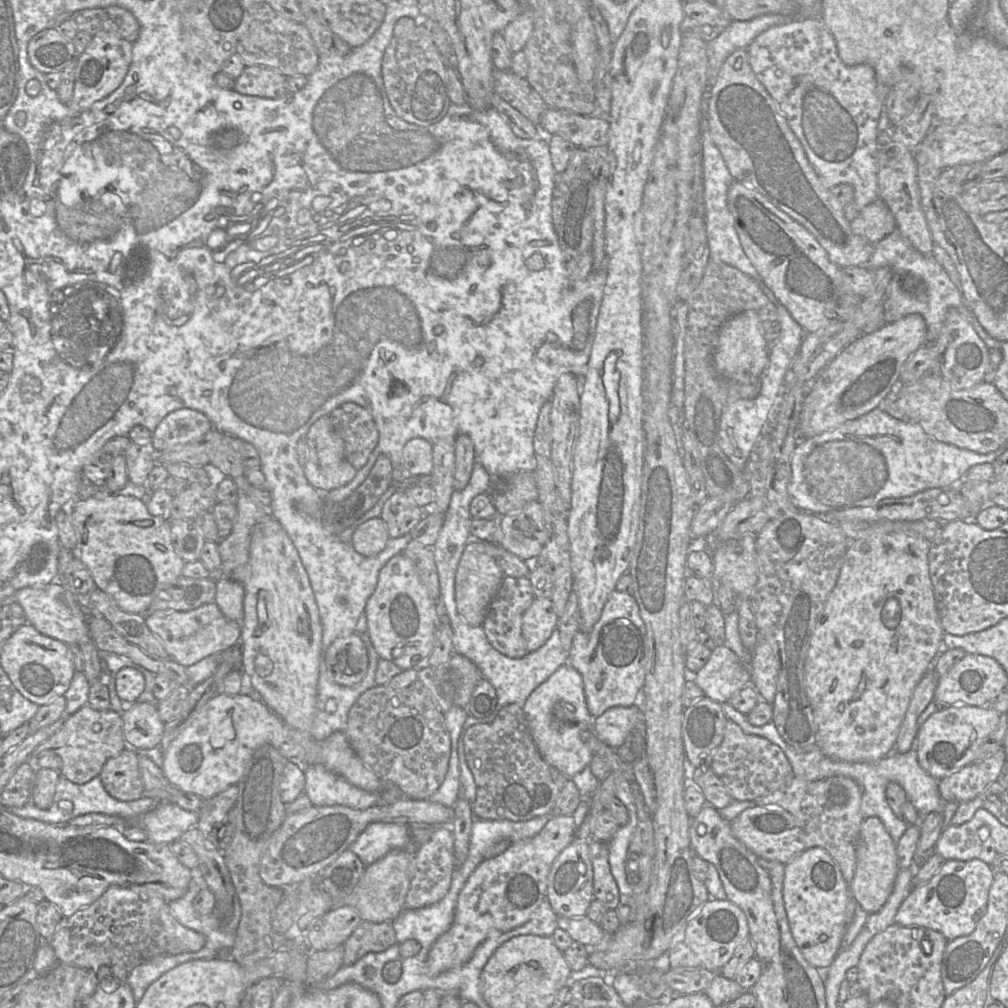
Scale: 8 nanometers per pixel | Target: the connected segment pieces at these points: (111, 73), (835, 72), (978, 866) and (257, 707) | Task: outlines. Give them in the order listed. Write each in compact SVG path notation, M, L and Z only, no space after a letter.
M99 32L92 36L85 51L76 58L74 91L68 105L73 112L88 110L122 84L132 60L132 47L131 42L110 33Z
M801 18L791 19L783 24L772 26L759 34L747 47L749 55L749 63L757 79L762 83L767 92L776 101L780 111L785 116L787 123L793 133L800 141L807 159L813 166L817 174L819 175L823 184L831 189L840 184L849 184L853 187L854 196L851 204L854 204L858 210L862 210L869 204L875 202L878 199L878 187L877 187L877 169L878 169L878 152L879 152L879 120L884 110L884 103L886 97L890 91L890 88L881 85L875 76L874 69L867 64L858 64L854 66L847 66L843 63L839 57L836 41L829 31L827 26L821 20L821 18Z
M979 859L946 860L925 884L913 887L903 900L895 923L904 927L926 927L940 932L948 941L970 935L987 910L995 870Z
M217 694L211 698L186 727L170 744L163 754L162 770L167 780L186 793L203 799L211 798L241 780L254 752L262 745L275 747L287 760L301 766L321 764L338 774L350 784L371 793L383 793L390 786L379 775L369 769L356 755L343 731L333 733L325 740L317 741L310 732L292 728L273 713L263 702L255 701L246 695Z

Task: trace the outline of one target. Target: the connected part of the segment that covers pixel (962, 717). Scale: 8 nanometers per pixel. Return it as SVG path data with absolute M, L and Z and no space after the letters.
M951 705L938 709L919 727L917 733L915 746L920 766L930 776L941 780L977 762L977 751L997 729L1000 715L994 709L969 705Z

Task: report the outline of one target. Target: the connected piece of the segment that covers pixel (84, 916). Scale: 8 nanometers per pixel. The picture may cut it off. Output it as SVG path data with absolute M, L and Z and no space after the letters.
M122 886L109 887L91 905L78 910L72 916L63 917L53 935L47 940L59 962L94 971L102 965L134 968L153 957L198 951L205 944L205 936L180 924L163 898Z

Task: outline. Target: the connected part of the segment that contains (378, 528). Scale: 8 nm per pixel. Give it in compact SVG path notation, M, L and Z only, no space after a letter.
M370 518L358 525L351 536L353 549L363 556L374 556L387 545L390 535L381 518Z

